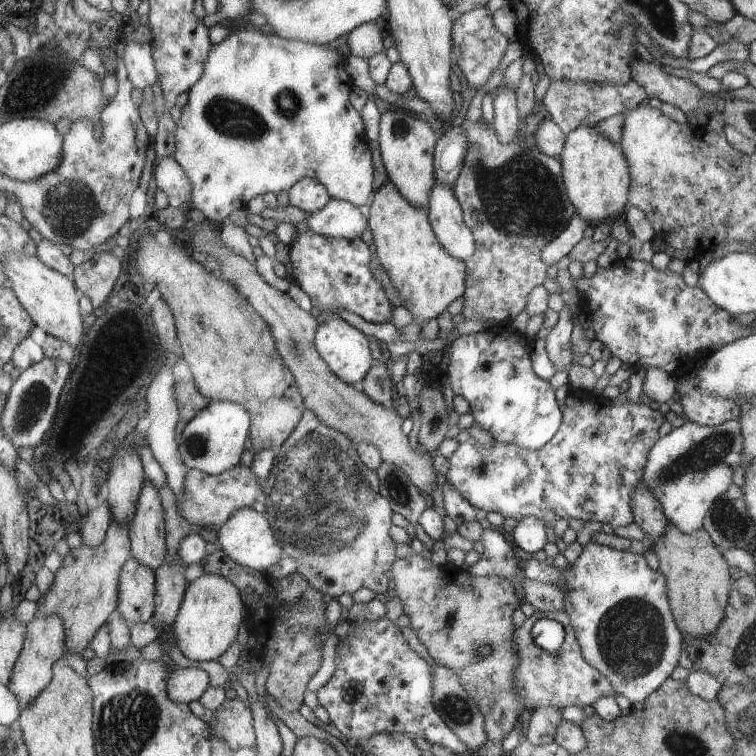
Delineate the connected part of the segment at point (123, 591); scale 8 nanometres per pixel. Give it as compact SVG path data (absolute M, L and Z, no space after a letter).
M134 558L123 567L116 611L130 626L150 623L154 618L157 581L154 570Z

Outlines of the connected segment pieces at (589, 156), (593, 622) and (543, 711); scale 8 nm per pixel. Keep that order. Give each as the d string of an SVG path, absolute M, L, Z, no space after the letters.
M582 124L566 137L559 159L562 161L563 183L568 200L575 205L575 212L580 218L594 226L594 222L606 222L616 212L622 214L628 202L631 171L620 143L614 144L602 136L595 126Z
M590 541L583 546L582 554L576 562L562 570L562 576L564 582L558 588L564 593L563 610L568 613L575 627L584 660L611 681L616 695L626 696L631 703L644 702L663 686L682 654L682 634L666 600L663 573L648 568L642 554Z
M546 706L546 708L536 708L534 712L527 715L524 724L524 738L534 746L552 744L554 734L562 722L562 711L556 706Z

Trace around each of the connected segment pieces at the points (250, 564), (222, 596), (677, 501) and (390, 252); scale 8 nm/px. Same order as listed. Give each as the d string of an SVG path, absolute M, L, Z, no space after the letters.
M252 507L238 508L230 519L224 522L224 526L214 529L214 541L230 560L258 572L266 571L269 566L274 566L285 558L271 521L266 520L260 512L252 510Z
M204 574L187 584L183 603L180 604L179 615L174 620L172 634L176 646L190 661L216 661L216 658L226 652L228 646L234 644L238 636L238 626L244 618L242 594L232 581L216 574Z
M730 420L720 426L700 426L693 422L686 422L678 428L673 428L669 434L659 438L659 442L651 448L647 464L641 481L662 506L662 514L668 518L684 534L694 534L703 527L707 512L719 500L720 496L731 487L732 474L735 468L742 465L744 456L738 456L742 448L742 432L739 420Z
M392 182L384 183L371 195L368 226L372 232L376 256L392 285L419 326L438 318L450 302L464 296L464 262L450 256L436 240L430 217L424 208L416 208Z

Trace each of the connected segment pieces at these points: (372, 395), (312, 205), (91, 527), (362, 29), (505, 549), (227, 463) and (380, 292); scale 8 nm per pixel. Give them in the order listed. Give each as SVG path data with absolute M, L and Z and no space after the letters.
M376 361L376 368L372 368L362 380L362 392L376 404L390 408L395 406L395 397L392 395L392 381L390 369L384 362Z
M303 178L289 188L289 204L304 210L304 212L313 213L324 208L332 199L327 187L319 180L313 178Z
M108 501L89 510L88 514L82 518L79 528L82 545L88 546L88 548L98 548L104 542L111 522L112 514L110 514Z
M376 22L361 24L354 31L349 32L347 37L350 55L368 59L386 50L382 41L382 32L376 26Z
M484 529L481 534L484 553L480 555L478 562L469 565L464 563L462 570L466 570L472 576L500 576L500 578L522 577L519 559L514 555L513 545L502 532Z
M212 402L196 414L179 434L178 452L189 469L218 476L240 462L244 444L250 430L250 413L247 408L232 402Z
M304 221L296 224L296 230L298 234L289 250L292 276L297 285L311 298L313 306L319 308L321 313L339 314L340 309L344 309L374 324L390 322L394 308L382 284L376 282L368 266L372 250L362 238L348 240L340 236L319 235L310 232Z

